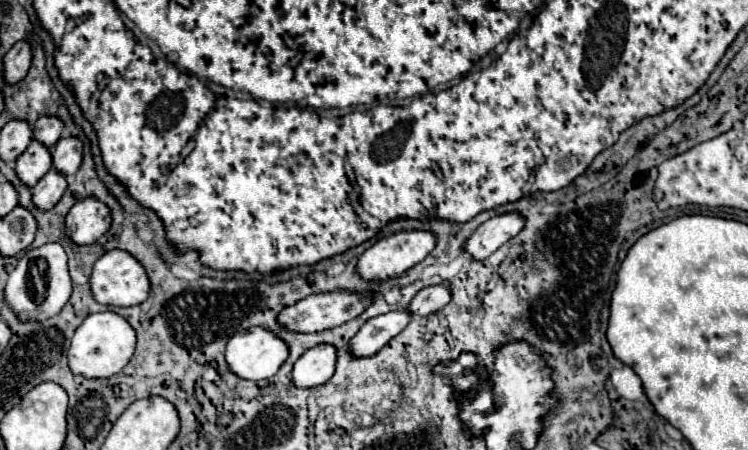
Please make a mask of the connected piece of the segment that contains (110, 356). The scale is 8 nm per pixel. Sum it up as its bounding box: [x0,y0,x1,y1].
[67,310,137,378]

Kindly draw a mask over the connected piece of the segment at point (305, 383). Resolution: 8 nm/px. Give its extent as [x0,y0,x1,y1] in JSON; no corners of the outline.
[293,344,337,388]

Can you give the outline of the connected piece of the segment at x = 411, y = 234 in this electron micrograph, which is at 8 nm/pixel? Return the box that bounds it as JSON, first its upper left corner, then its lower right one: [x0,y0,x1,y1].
[357,230,437,280]

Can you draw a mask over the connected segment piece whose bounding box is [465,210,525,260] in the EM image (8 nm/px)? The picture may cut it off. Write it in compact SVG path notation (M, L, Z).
M505 212L501 216L493 216L491 220L483 222L473 236L467 240L465 250L475 258L475 260L485 260L491 256L501 244L511 240L523 230L523 216L519 212Z

